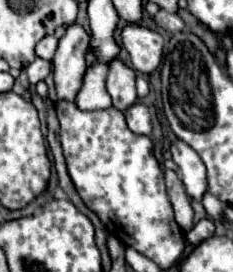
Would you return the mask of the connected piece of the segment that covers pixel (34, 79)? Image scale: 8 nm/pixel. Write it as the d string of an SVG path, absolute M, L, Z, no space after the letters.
M35 58L35 60L25 68L25 72L27 72L29 84L35 86L37 82L45 80L45 76L51 72L51 62L47 62L47 60L43 60L43 58Z

